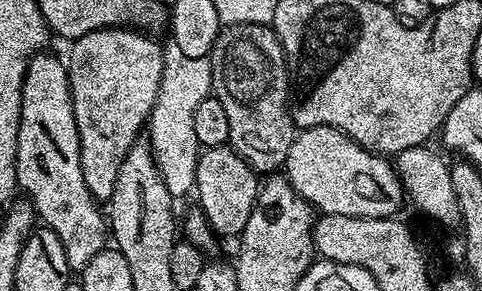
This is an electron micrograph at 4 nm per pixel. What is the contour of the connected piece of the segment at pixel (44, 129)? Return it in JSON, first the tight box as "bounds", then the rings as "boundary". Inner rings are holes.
{"bounds":[16,52,110,272],"boundary":[[[49,52],[36,54],[26,68],[22,84],[22,104],[20,105],[20,123],[16,139],[16,184],[21,191],[25,190],[27,201],[36,210],[37,219],[49,226],[62,240],[62,249],[66,252],[69,271],[76,272],[91,267],[94,256],[102,252],[110,242],[110,222],[100,211],[101,203],[93,198],[90,188],[86,188],[86,179],[82,176],[80,159],[80,141],[78,124],[74,120],[74,104],[70,92],[68,67]]]}

